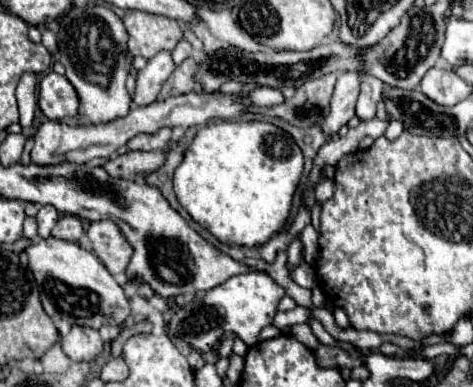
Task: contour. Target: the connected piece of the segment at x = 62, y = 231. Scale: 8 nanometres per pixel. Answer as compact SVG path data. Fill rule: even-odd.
M64 215L62 219L58 219L56 227L52 229L54 237L66 239L66 241L78 241L82 233L84 233L84 227L76 215Z

